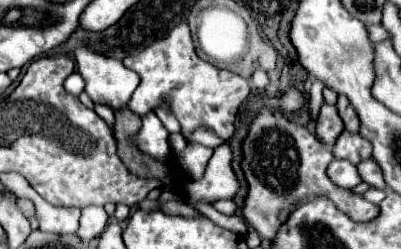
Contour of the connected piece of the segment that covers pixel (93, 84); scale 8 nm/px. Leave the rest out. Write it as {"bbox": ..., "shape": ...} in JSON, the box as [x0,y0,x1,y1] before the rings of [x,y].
{"bbox":[75,45,139,111],"shape":[[[87,45],[75,49],[77,69],[85,79],[85,91],[95,103],[107,103],[115,111],[125,107],[139,85],[139,75],[119,59],[105,57]]]}

